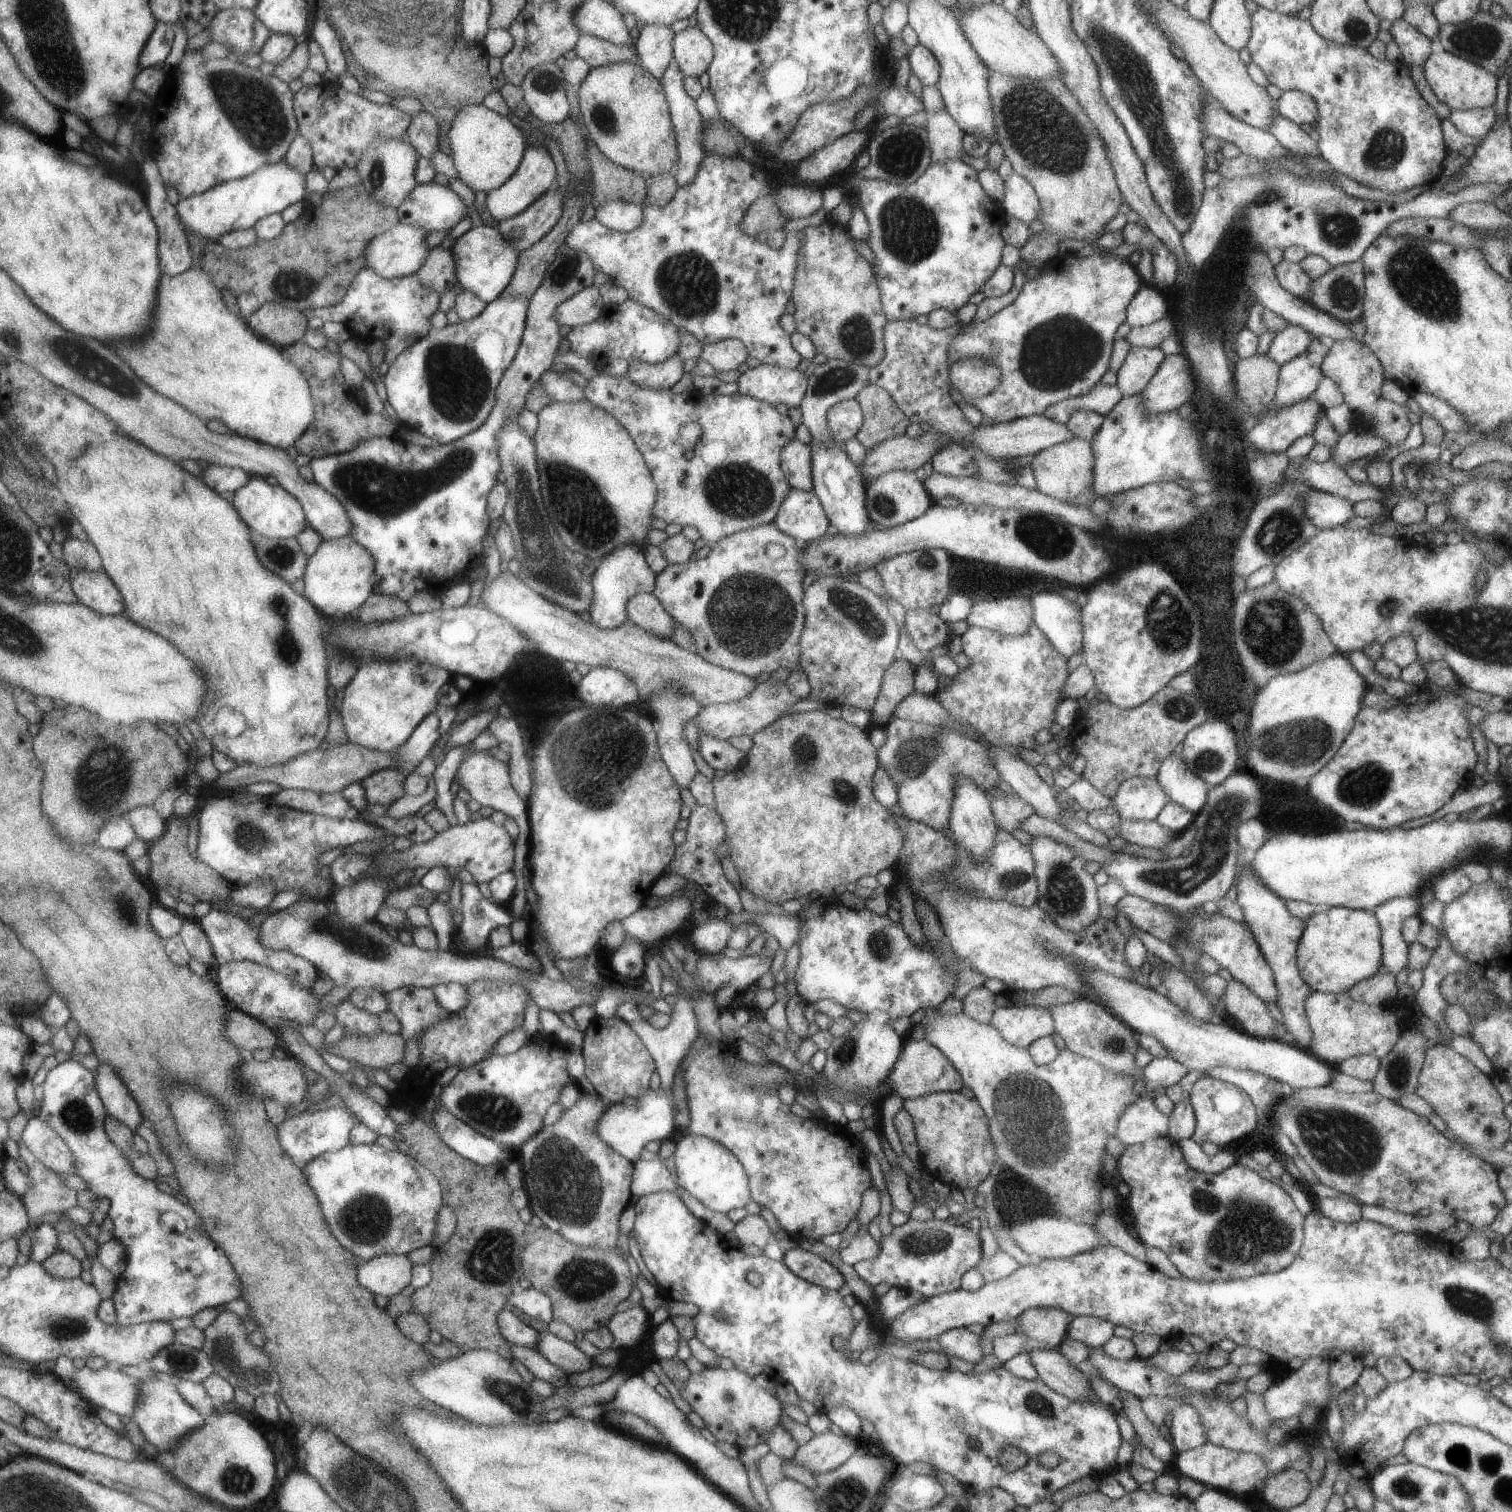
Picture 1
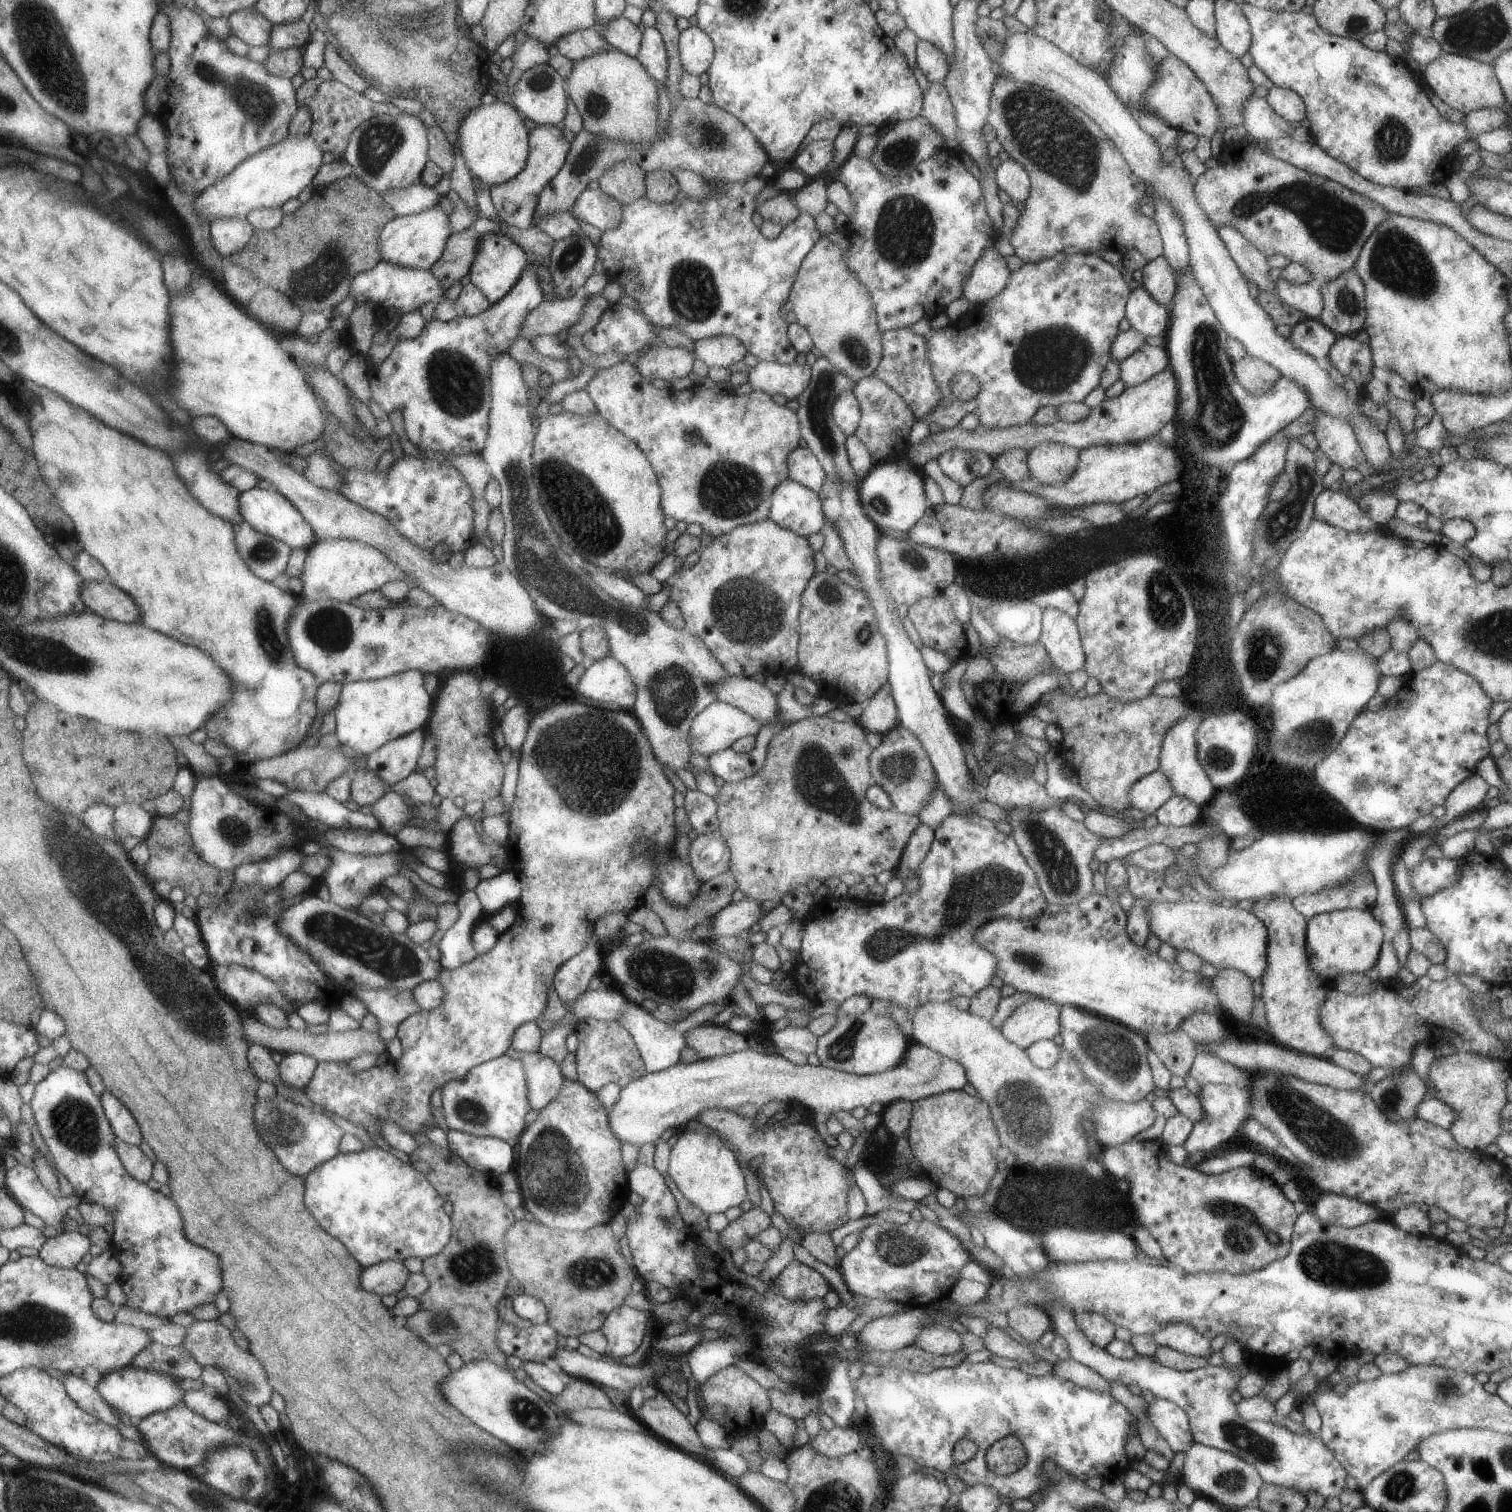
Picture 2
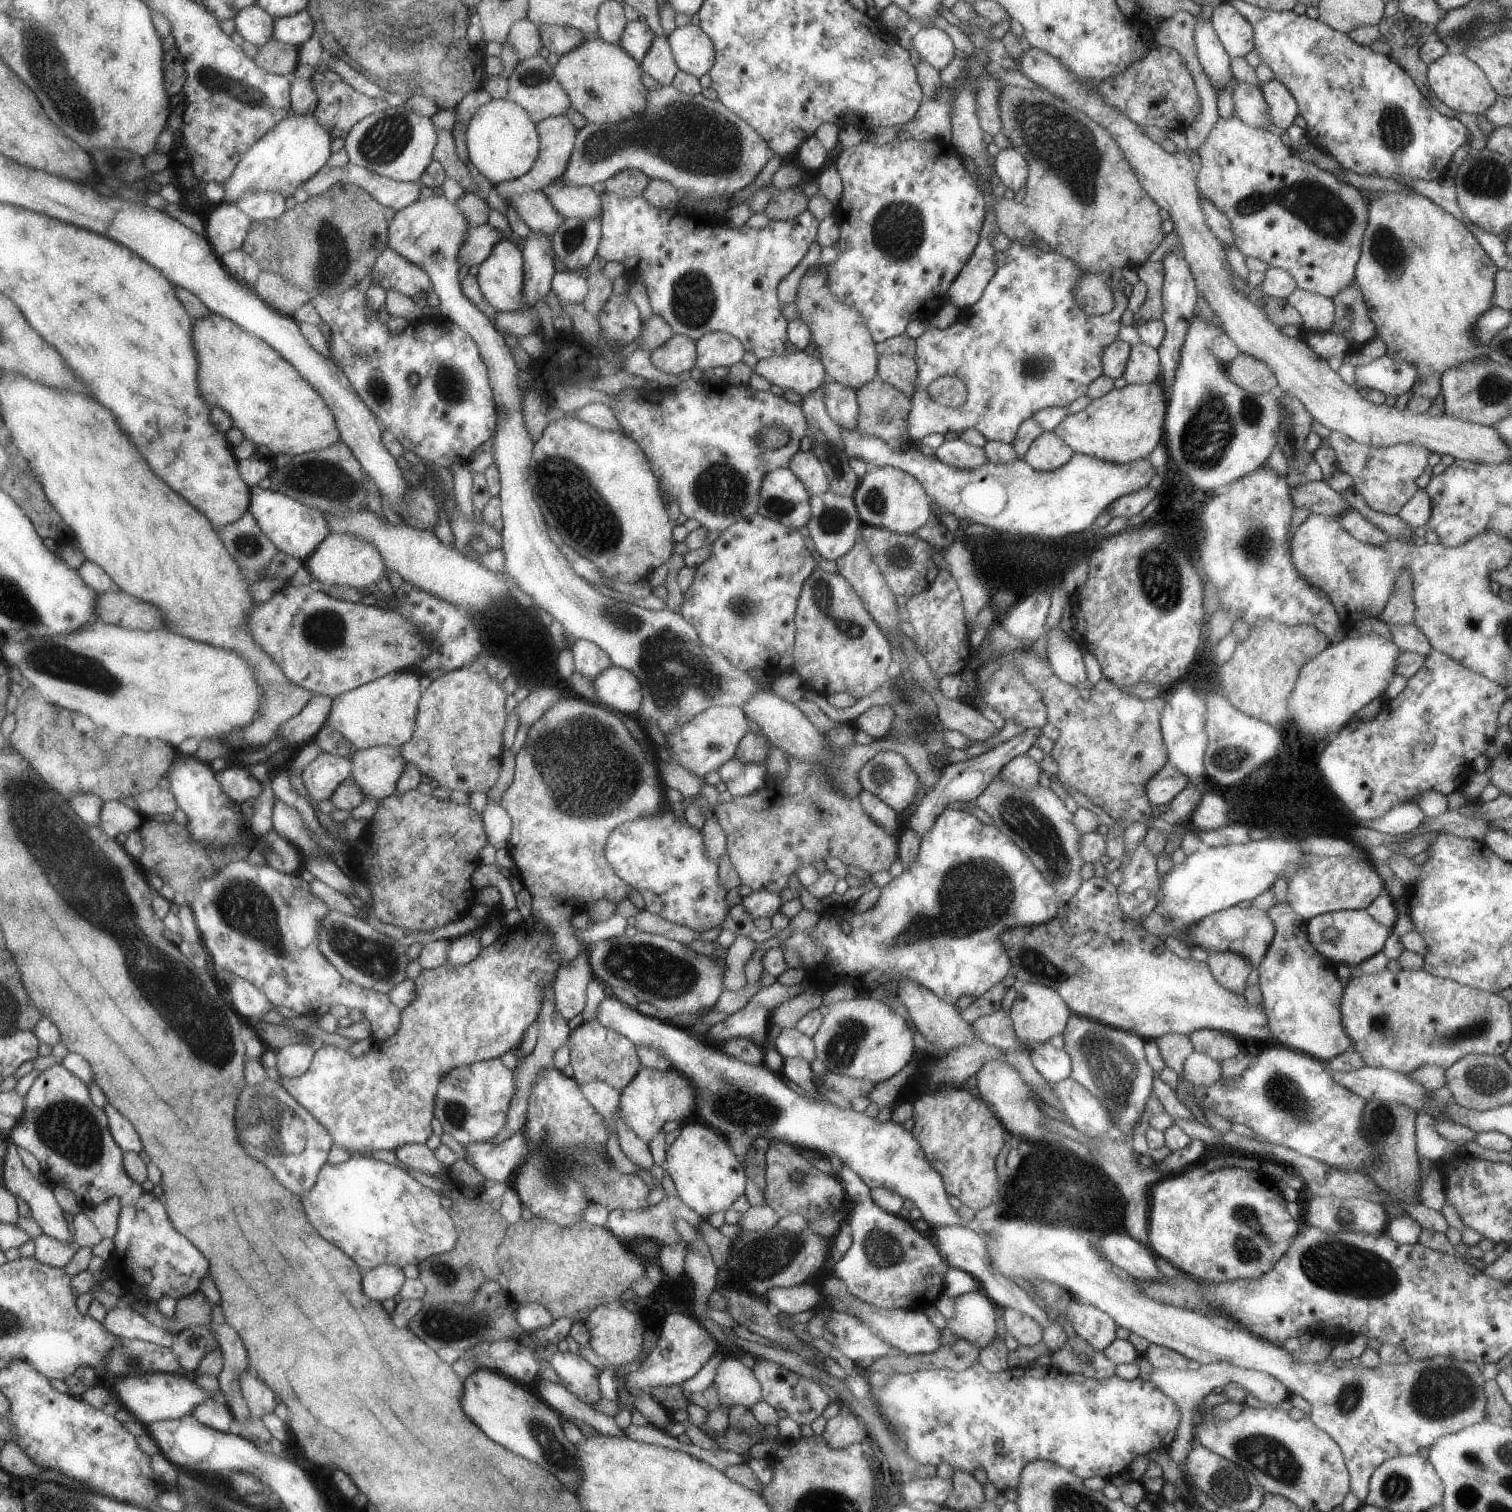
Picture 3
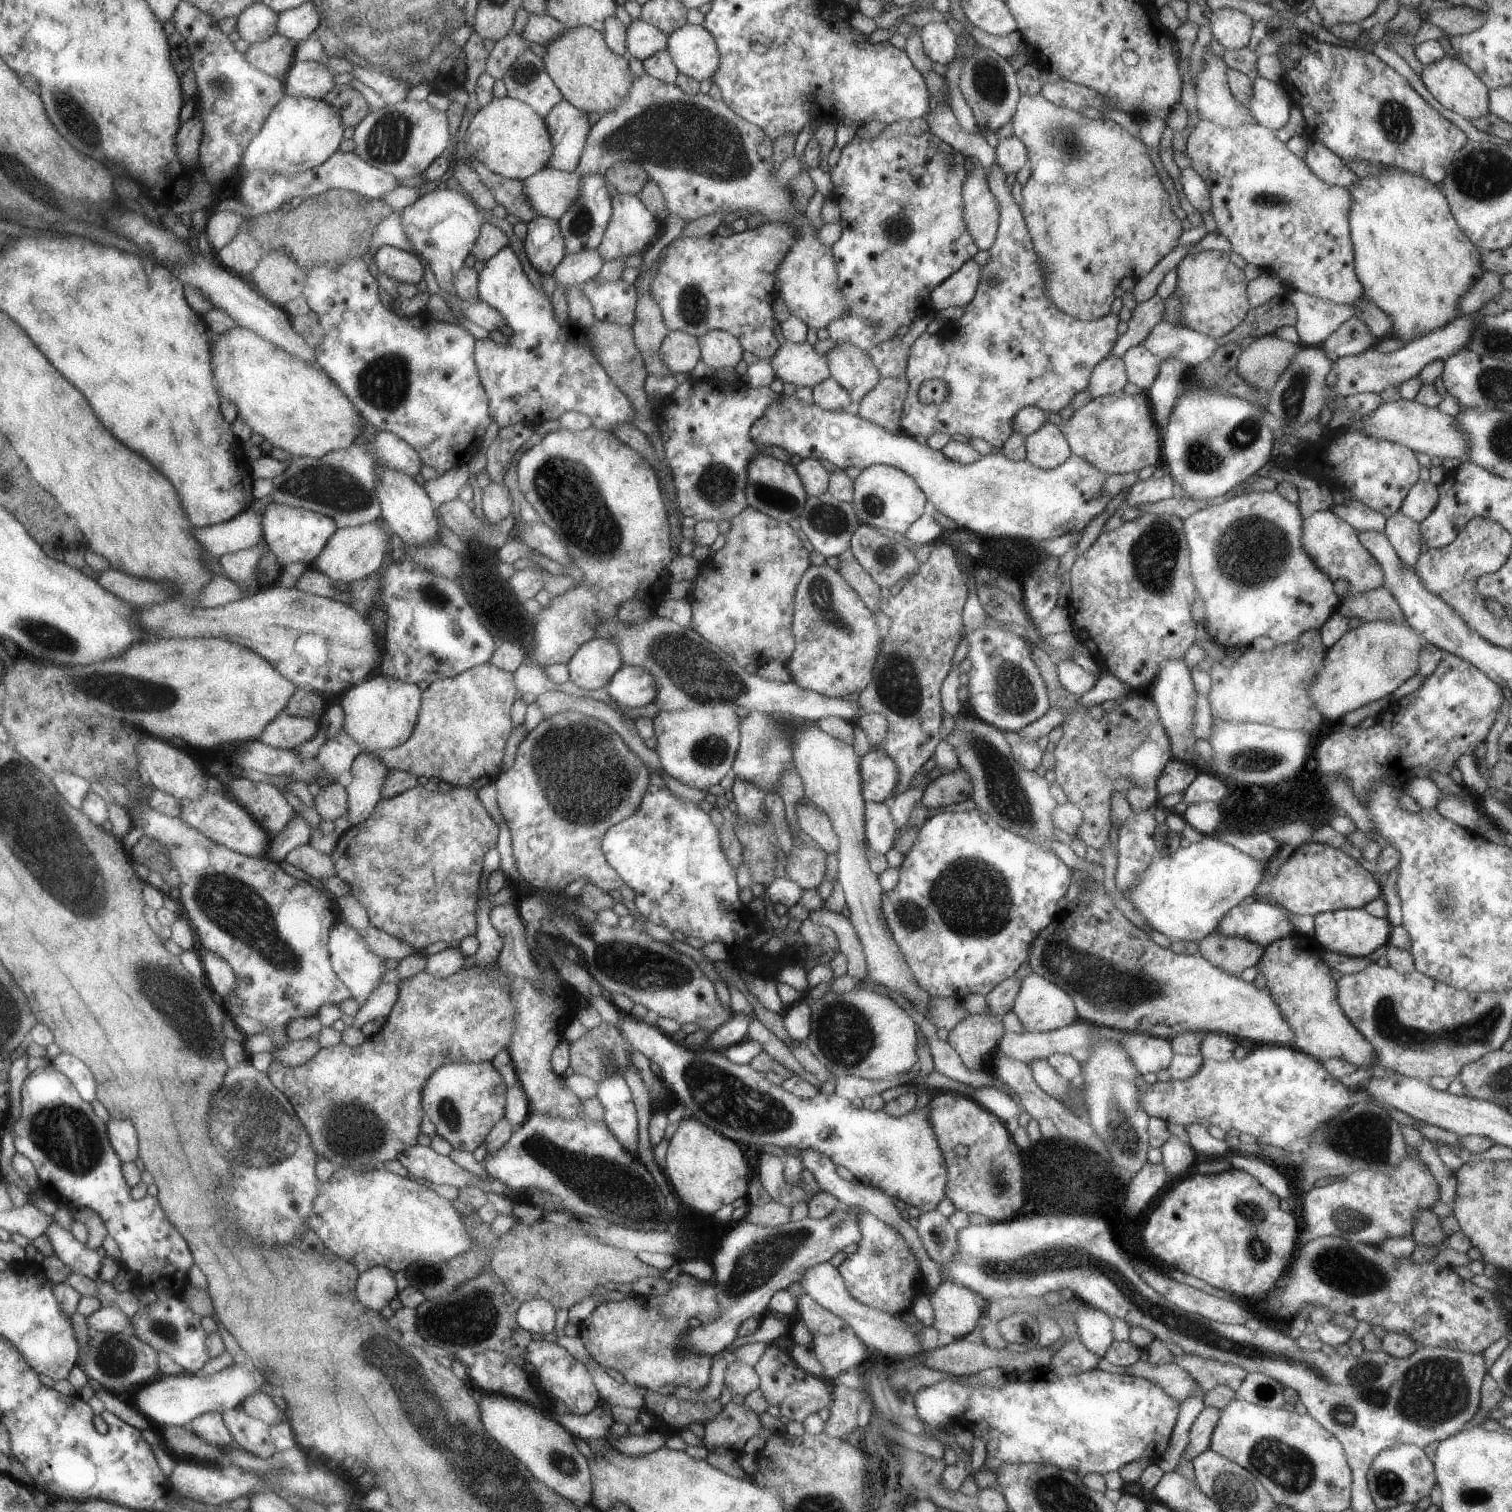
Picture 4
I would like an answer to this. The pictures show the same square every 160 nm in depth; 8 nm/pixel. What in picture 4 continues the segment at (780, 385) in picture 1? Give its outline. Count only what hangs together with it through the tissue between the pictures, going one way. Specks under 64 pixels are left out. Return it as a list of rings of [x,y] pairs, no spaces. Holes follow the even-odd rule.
[[[807,341],[802,343],[787,342],[784,346],[780,346],[780,349],[769,362],[772,364],[774,372],[776,372],[776,377],[780,379],[783,384],[794,384],[796,387],[808,386],[808,388],[814,389],[816,384],[820,384],[820,382],[823,382],[826,378],[831,377],[826,356],[818,354],[814,346]]]

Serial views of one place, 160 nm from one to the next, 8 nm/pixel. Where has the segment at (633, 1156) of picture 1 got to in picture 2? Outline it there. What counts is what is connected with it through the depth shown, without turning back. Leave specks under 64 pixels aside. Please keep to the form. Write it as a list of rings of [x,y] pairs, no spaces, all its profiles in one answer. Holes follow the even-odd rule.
[[[911,1041],[905,1057],[902,1062],[898,1063],[898,1066],[871,1075],[837,1071],[822,1065],[797,1065],[787,1061],[781,1054],[767,1055],[748,1048],[731,1055],[700,1059],[690,1064],[678,1062],[667,1069],[646,1073],[642,1078],[633,1080],[623,1087],[618,1102],[615,1102],[607,1111],[614,1136],[621,1143],[628,1142],[641,1147],[643,1144],[655,1144],[667,1128],[674,1129],[686,1125],[689,1120],[696,1120],[703,1110],[712,1107],[735,1109],[746,1103],[761,1107],[771,1100],[782,1100],[791,1106],[797,1104],[814,1110],[815,1129],[828,1147],[835,1148],[839,1145],[839,1141],[829,1133],[827,1127],[828,1118],[832,1114],[840,1112],[840,1110],[850,1112],[856,1107],[868,1108],[874,1102],[880,1102],[884,1106],[896,1101],[914,1102],[946,1091],[960,1090],[962,1081],[959,1062],[914,1041]]]

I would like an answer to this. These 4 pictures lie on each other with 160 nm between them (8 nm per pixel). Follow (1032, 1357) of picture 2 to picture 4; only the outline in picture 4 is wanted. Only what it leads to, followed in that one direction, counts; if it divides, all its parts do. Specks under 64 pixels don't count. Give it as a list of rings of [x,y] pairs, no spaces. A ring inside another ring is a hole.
[[[950,1280],[940,1283],[934,1291],[926,1289],[931,1300],[935,1317],[933,1326],[940,1332],[947,1332],[955,1339],[977,1337],[981,1326],[978,1325],[982,1318],[983,1298],[973,1290],[962,1285],[952,1283]]]

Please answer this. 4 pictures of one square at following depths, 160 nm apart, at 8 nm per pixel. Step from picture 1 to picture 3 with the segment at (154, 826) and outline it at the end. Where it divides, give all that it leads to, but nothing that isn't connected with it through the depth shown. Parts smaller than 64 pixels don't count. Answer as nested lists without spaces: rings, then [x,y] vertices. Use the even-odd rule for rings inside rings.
[[[104,801],[102,805],[101,827],[110,838],[116,839],[119,834],[139,830],[144,821],[145,816],[138,810],[120,801]]]

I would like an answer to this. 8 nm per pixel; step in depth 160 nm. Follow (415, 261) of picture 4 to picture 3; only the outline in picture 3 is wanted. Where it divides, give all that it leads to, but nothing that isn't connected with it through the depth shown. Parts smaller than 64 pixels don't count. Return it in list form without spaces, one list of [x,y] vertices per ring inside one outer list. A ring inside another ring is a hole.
[[[390,247],[377,258],[371,276],[372,285],[380,285],[386,292],[396,289],[410,298],[434,290],[432,279],[425,270],[408,262]]]

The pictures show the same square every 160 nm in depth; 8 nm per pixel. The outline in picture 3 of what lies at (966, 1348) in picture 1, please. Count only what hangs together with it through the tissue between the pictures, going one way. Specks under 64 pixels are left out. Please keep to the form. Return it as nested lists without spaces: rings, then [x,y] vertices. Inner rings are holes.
[[[829,1270],[828,1278],[824,1281],[821,1291],[825,1294],[825,1303],[831,1304],[833,1300],[844,1299],[850,1307],[852,1314],[864,1321],[874,1329],[891,1346],[896,1346],[900,1351],[910,1354],[926,1354],[938,1350],[942,1346],[940,1330],[928,1320],[928,1315],[923,1311],[909,1311],[908,1309],[879,1309],[875,1305],[868,1305],[857,1297],[852,1296],[842,1279],[834,1276]]]

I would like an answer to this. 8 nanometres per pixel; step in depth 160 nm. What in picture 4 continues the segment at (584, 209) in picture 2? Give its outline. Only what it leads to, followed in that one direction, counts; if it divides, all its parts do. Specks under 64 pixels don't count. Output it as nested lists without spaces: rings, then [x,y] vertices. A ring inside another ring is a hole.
[[[550,166],[523,181],[526,196],[539,216],[559,220],[578,198],[580,174],[556,170]]]

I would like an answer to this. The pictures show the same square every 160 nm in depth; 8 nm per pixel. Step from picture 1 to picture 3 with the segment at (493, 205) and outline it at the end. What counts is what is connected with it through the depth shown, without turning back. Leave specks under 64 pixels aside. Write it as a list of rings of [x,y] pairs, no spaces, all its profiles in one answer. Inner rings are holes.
[[[566,115],[550,117],[535,125],[539,136],[539,151],[534,164],[530,167],[530,170],[521,177],[495,185],[500,198],[502,198],[507,206],[506,218],[508,219],[511,231],[516,237],[518,236],[518,238],[524,239],[526,239],[533,230],[519,217],[517,210],[511,203],[511,197],[520,197],[521,194],[529,193],[530,191],[542,191],[551,182],[556,181],[557,177],[562,176],[571,159],[575,138],[578,132],[577,128],[570,122],[570,119]]]

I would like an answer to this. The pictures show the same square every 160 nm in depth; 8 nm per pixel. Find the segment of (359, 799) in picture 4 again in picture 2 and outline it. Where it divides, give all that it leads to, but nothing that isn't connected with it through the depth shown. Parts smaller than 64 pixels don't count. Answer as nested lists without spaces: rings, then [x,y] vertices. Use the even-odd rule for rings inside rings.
[[[424,727],[387,742],[367,755],[366,767],[378,773],[392,786],[414,772],[426,739],[427,732]]]

